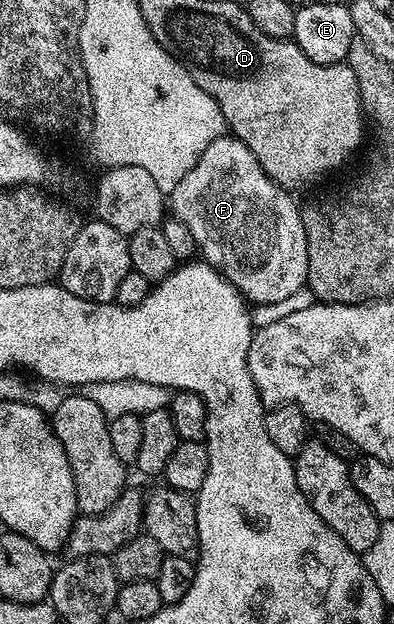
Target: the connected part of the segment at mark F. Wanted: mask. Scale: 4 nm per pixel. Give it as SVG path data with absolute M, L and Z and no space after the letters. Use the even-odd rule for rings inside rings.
M232 134L215 138L203 154L183 174L179 186L171 194L171 212L191 230L197 243L197 252L205 263L212 265L222 276L241 291L242 296L253 304L283 302L291 294L306 287L307 234L301 221L301 208L292 200L290 193L280 188L259 166L255 154Z

